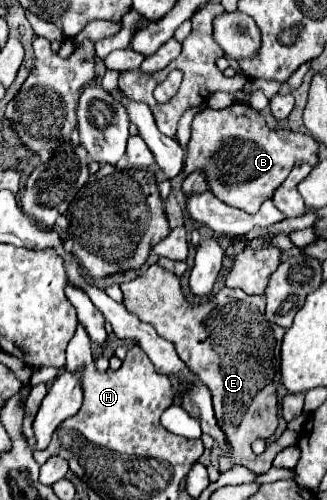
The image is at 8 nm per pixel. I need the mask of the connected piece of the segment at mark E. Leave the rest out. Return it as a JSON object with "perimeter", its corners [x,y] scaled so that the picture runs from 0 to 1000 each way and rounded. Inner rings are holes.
{"perimeter":[[[480,526],[407,562],[376,566],[370,582],[394,626],[468,650],[492,674],[529,682],[547,714],[639,774],[657,834],[706,890],[694,916],[682,904],[667,920],[670,944],[682,946],[713,930],[749,930],[780,946],[817,946],[835,914],[774,910],[768,886],[792,874],[823,878],[847,858],[847,742],[859,730],[859,674],[872,662],[817,642],[810,598],[755,590],[737,578],[682,574],[639,602],[596,610],[566,598],[547,554]]]}

